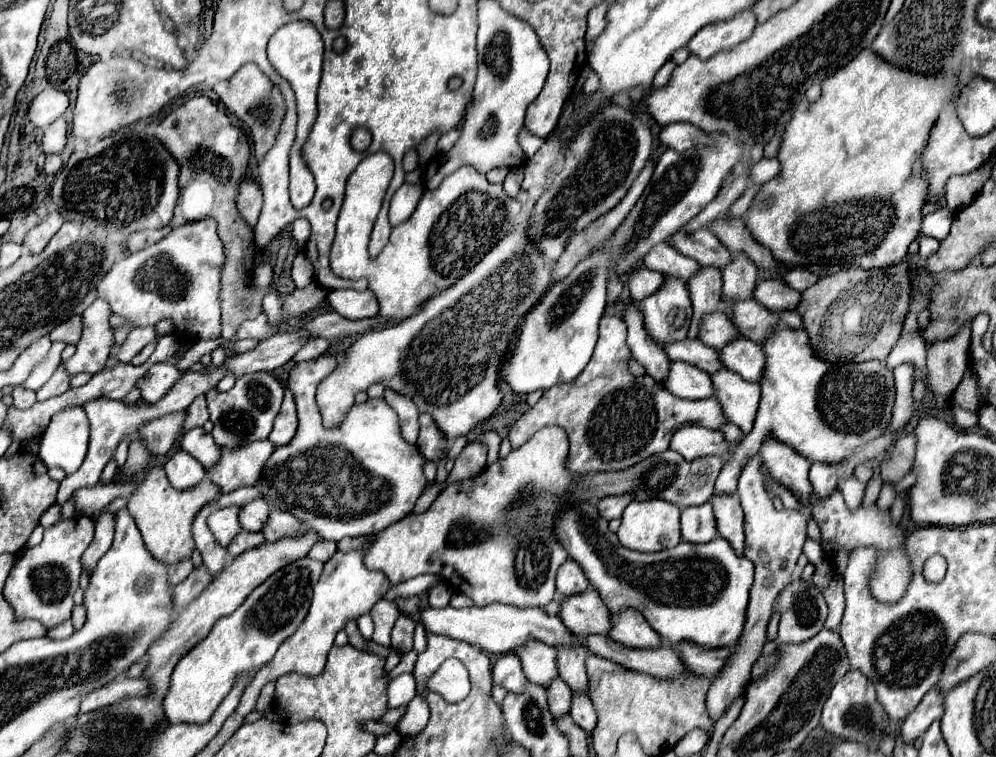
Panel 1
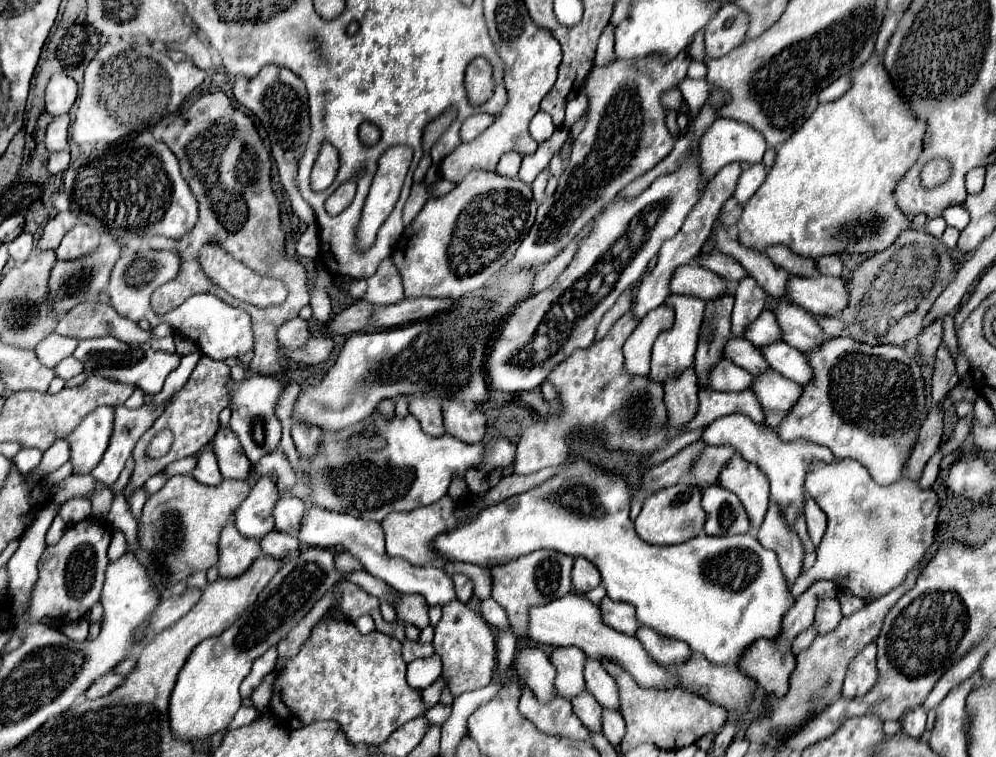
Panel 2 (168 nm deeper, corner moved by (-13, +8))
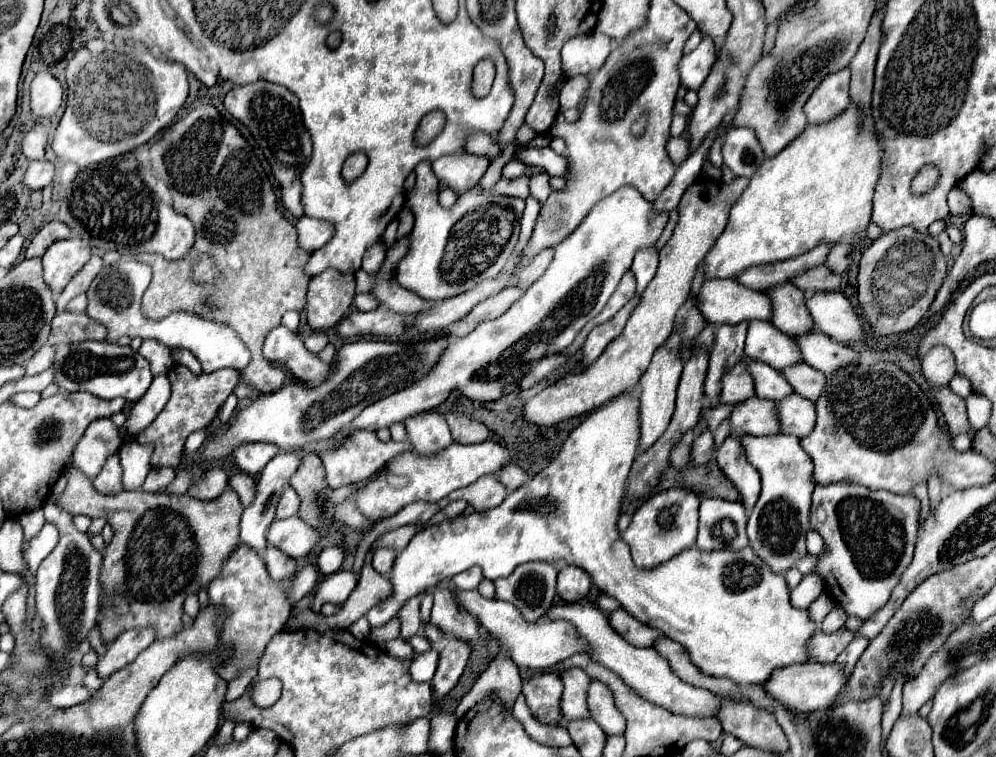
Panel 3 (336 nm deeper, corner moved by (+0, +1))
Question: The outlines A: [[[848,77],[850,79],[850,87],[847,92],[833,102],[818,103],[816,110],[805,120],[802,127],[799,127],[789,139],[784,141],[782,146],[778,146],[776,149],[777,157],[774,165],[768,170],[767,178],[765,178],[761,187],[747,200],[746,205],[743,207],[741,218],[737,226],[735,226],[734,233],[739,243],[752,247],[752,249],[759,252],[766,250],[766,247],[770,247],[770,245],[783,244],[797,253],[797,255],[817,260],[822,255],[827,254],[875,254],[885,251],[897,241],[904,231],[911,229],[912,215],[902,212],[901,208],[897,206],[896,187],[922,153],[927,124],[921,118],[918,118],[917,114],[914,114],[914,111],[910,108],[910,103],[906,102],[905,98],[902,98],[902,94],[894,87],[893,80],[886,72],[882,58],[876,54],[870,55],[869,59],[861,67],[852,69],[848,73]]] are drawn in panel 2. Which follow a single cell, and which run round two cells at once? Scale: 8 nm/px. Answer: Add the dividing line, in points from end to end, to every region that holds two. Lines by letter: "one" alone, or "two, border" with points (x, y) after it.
A: one

